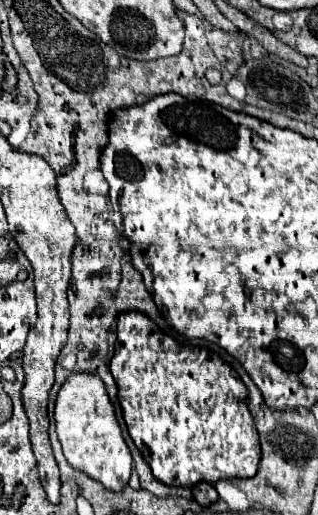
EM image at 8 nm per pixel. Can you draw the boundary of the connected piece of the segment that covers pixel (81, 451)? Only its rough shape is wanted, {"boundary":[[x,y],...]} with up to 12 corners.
{"boundary":[[76,373],[56,397],[66,461],[110,491],[130,449],[98,377]]}

